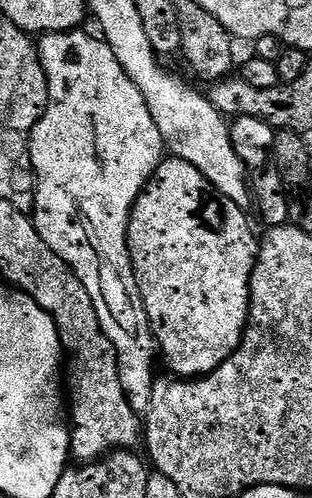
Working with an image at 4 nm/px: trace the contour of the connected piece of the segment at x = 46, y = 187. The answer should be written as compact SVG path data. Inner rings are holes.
M85 32L47 33L39 41L43 71L47 75L47 83L49 84L49 106L45 109L45 114L39 119L39 123L34 127L33 134L29 140L29 154L33 160L33 170L37 172L37 206L34 207L31 216L35 227L39 231L39 235L43 239L43 243L47 243L47 247L51 247L51 251L55 251L55 255L59 255L59 259L67 262L70 269L77 274L77 278L87 287L87 291L91 295L91 303L95 303L95 311L99 315L99 323L103 327L107 339L111 339L111 343L117 352L119 379L123 383L123 391L127 395L133 410L139 415L144 415L151 407L151 395L153 394L153 383L155 380L155 374L153 374L155 338L153 329L149 326L149 316L145 310L137 276L133 270L133 260L127 255L127 238L129 235L129 216L133 213L133 205L139 199L139 195L145 190L146 183L152 179L157 166L161 164L167 146L165 138L162 137L159 127L151 115L151 111L139 91L139 87L129 78L127 71L123 71L119 59L115 59L115 51L111 51L109 44L100 36L94 35L92 37L91 34Z

